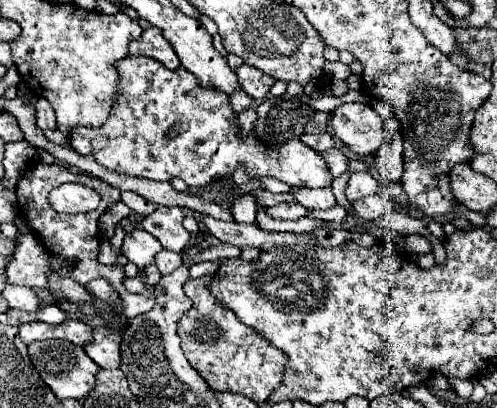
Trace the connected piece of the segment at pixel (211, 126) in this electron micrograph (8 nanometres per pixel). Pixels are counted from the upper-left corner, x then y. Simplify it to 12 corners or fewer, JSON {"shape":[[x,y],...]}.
{"shape":[[143,56],[69,144],[107,170],[191,188],[271,176],[323,188],[323,158],[291,138],[243,138],[223,90]]}

